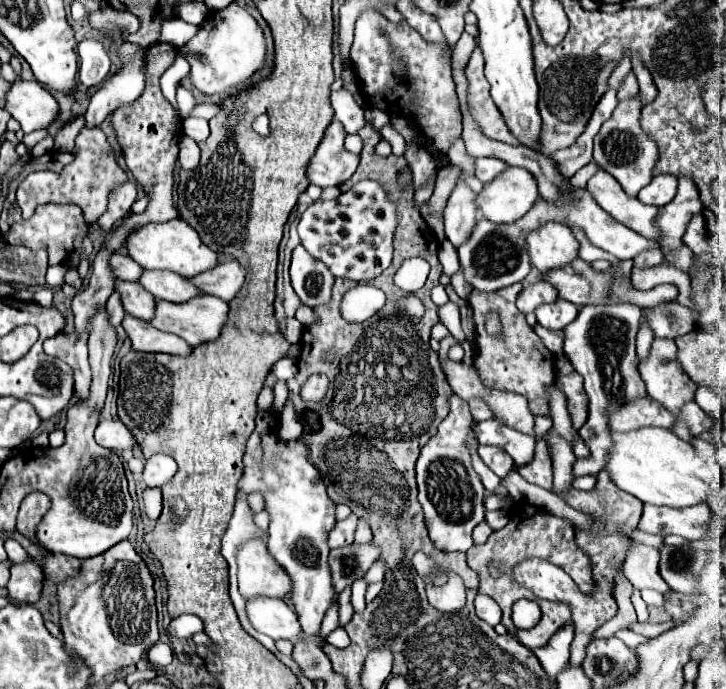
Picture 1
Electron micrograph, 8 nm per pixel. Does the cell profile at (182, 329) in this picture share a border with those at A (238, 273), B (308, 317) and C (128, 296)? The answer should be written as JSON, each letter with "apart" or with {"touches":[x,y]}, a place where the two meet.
{"A":{"touches":[217,296]},"B":"apart","C":{"touches":[154,310]}}

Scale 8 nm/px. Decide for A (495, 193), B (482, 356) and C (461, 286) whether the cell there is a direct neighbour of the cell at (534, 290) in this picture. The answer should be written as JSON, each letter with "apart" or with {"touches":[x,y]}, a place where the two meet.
{"A":"apart","B":{"touches":[515,302]},"C":"apart"}

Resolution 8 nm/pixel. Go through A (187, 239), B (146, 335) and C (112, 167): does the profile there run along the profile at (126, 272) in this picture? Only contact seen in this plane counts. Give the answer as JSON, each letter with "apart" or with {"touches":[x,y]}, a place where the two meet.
{"A":{"touches":[136,262]},"B":"apart","C":"apart"}

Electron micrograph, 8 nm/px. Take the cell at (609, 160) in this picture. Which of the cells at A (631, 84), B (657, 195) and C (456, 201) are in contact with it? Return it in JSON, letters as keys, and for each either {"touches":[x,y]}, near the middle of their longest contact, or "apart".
{"A":{"touches":[629,99]},"B":{"touches":[645,185]},"C":"apart"}

